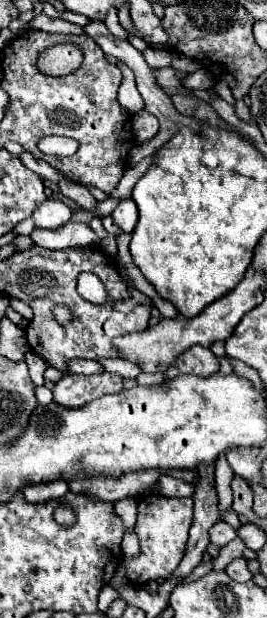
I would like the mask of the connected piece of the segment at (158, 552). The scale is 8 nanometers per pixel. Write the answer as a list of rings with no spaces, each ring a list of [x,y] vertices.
[[[146,495],[138,503],[136,533],[140,537],[140,555],[124,559],[122,567],[134,585],[144,585],[156,579],[168,579],[178,567],[192,525],[192,499],[168,499],[164,495]]]

